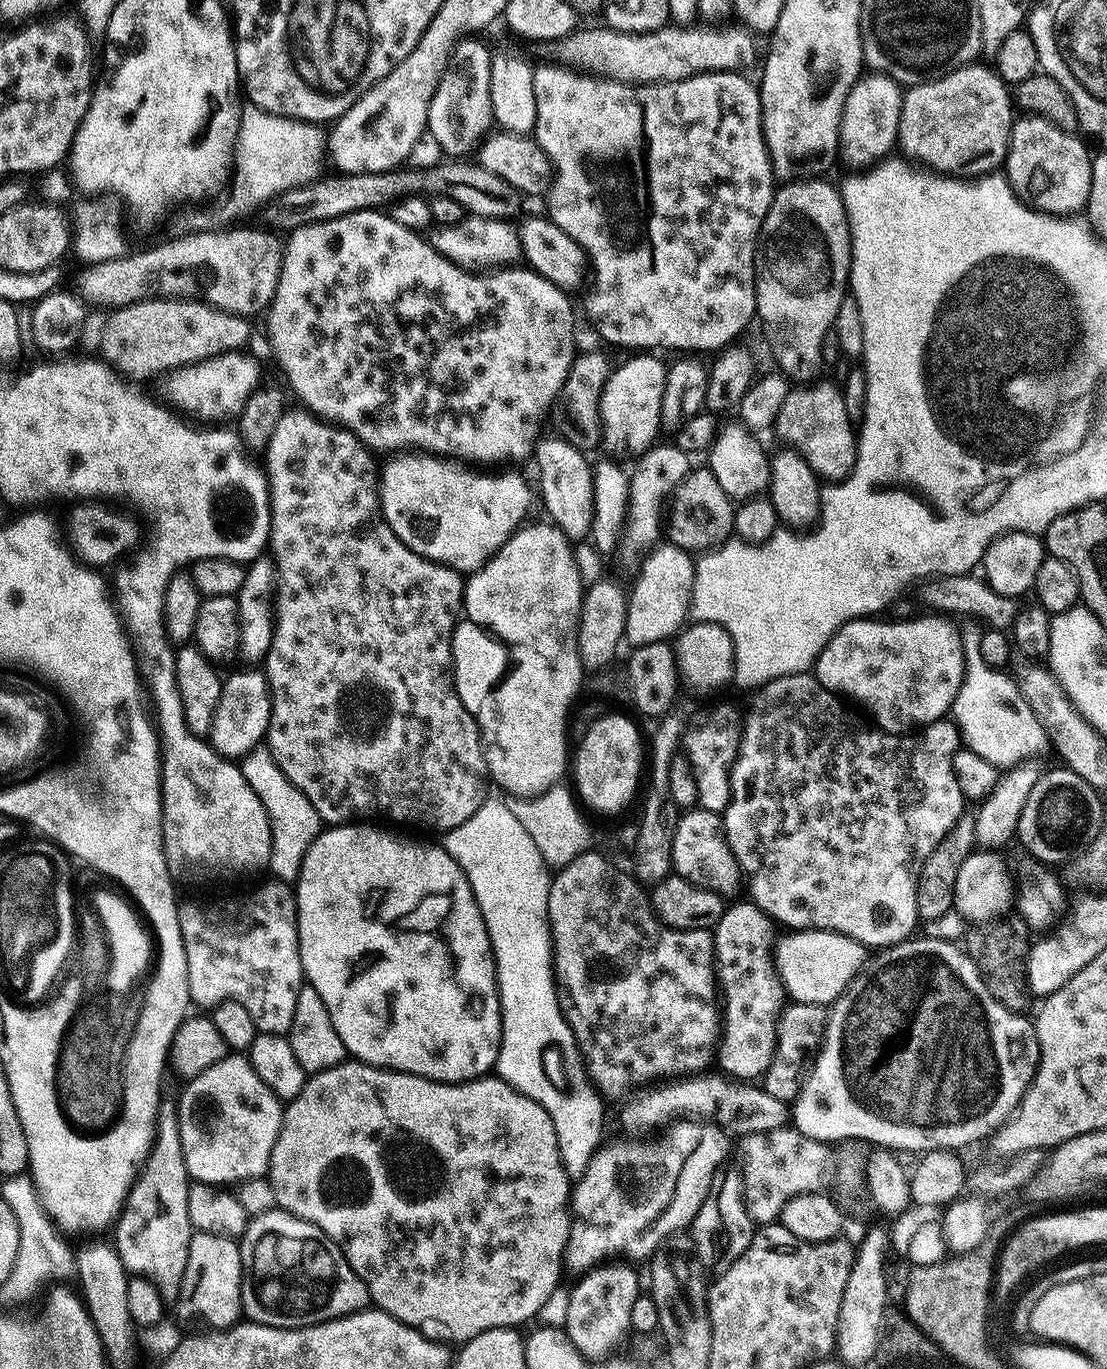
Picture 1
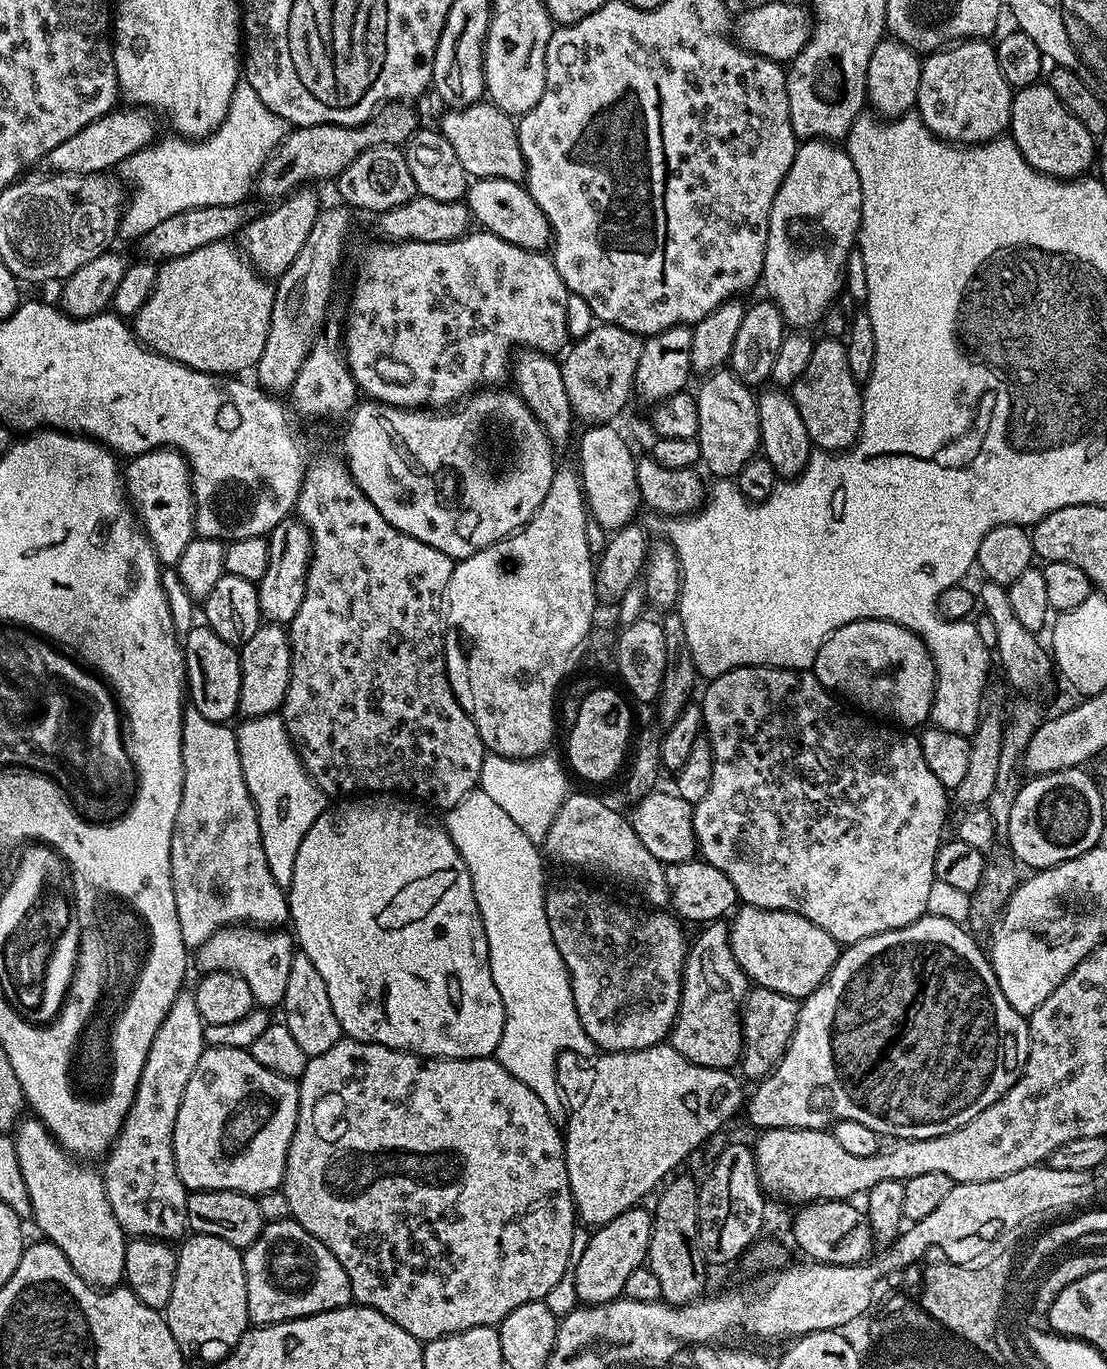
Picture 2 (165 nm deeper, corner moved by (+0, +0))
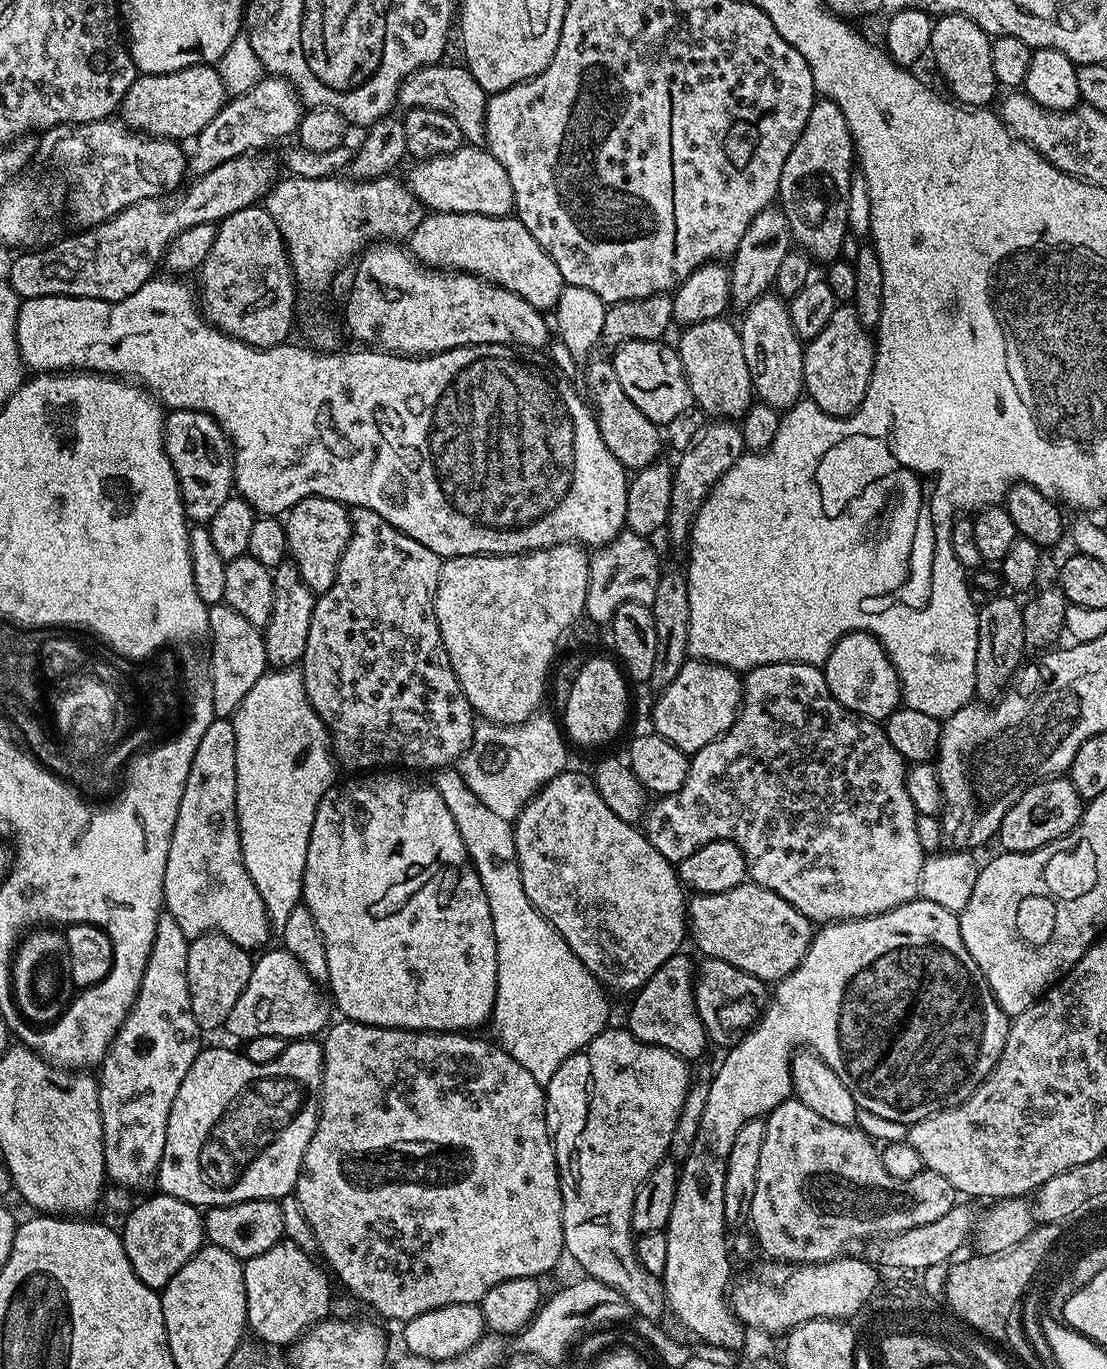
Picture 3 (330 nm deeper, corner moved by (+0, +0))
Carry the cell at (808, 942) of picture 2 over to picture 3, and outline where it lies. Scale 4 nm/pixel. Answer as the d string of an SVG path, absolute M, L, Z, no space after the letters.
M745 882L724 893L699 893L693 895L686 904L688 932L690 940L705 957L721 960L730 966L738 966L738 970L746 970L746 974L754 974L765 982L779 982L789 976L802 962L806 950L814 935L813 921L794 910L786 898L778 898L774 890L766 890L766 886L758 886Z

